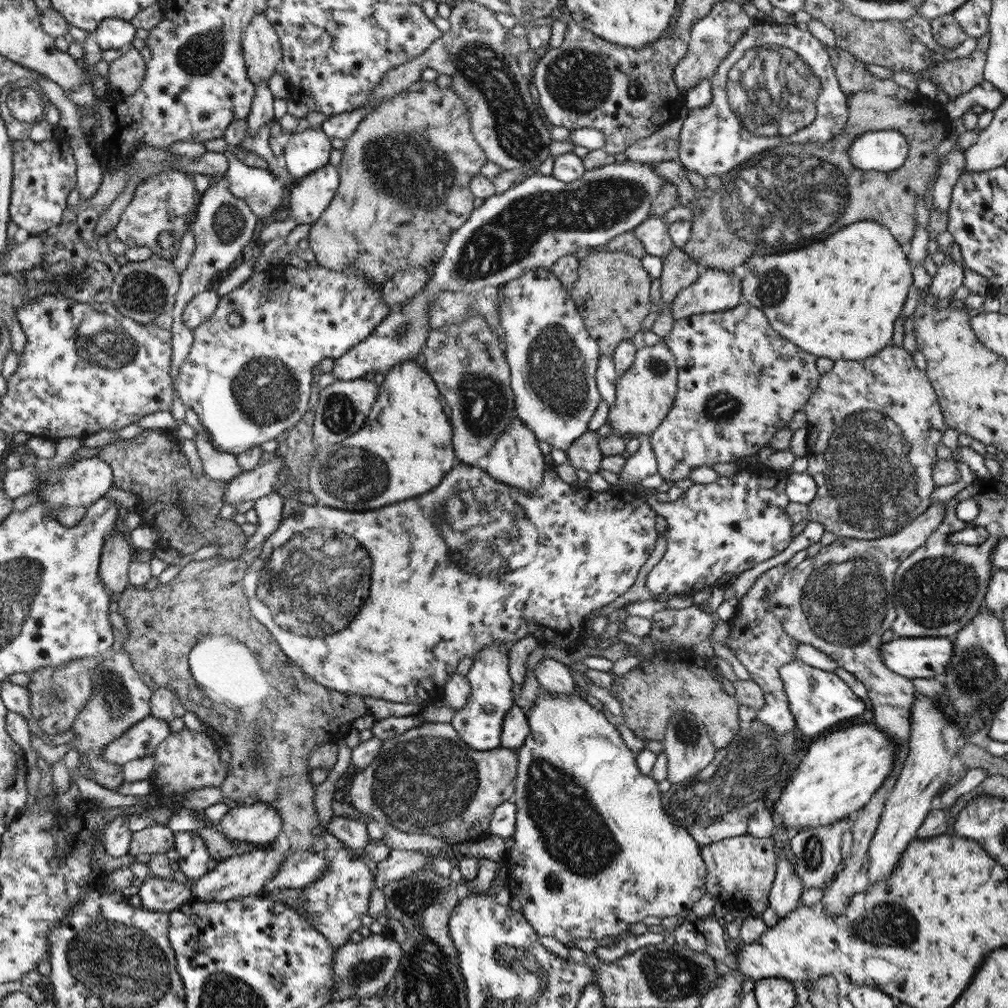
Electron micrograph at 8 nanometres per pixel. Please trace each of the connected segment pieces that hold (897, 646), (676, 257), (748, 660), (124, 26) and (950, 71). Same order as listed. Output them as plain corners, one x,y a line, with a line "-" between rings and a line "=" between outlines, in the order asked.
897,637
882,643
879,650
882,662
894,673
906,678
927,679
944,674
953,657
953,638
=
676,246
662,258
661,262
662,272
659,277
661,300
665,304
670,304
683,288
694,284
702,269
683,249
=
780,563
758,576
748,592
739,600
738,610
728,621
730,636
724,640
734,656
744,664
751,679
763,688
764,706
757,711
756,719
766,724
778,734
794,730
795,718
789,707
789,700
785,691
779,670
788,662
796,660
795,650
799,642
786,634
782,623
767,609
767,602
778,583
790,569
787,563
=
110,18
97,27
92,37
96,39
96,44
99,44
101,50
120,49
131,44
136,29
132,23
=
976,49
968,58
959,58
940,63
936,70
939,87
953,99
970,92
983,81
983,67
987,53

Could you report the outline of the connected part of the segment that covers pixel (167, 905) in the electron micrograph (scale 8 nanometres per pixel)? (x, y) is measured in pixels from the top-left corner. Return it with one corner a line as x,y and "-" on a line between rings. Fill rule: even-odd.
152,875
144,880
138,896
142,899
142,908
166,914
182,909
193,900
190,886
175,882
174,878
160,879

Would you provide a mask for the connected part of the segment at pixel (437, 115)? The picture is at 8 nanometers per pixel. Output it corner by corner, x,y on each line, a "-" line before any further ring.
419,79
406,90
395,94
390,100
378,105
362,122
356,127
355,133
347,138
346,147
342,150
342,162
338,166
340,174
340,185
337,193
328,203
320,218
311,225
309,230
309,247
315,254
315,262
321,266
329,267
330,270
347,270
349,266
363,270
369,280
375,284
383,284
393,277
393,274
401,268
406,270
411,266
423,266
434,263
442,256
450,235
460,228
470,216
474,208
474,198
470,188
470,181
480,173
480,168
488,163
485,153
470,128
469,110
465,102
448,86
438,87
435,81
424,81

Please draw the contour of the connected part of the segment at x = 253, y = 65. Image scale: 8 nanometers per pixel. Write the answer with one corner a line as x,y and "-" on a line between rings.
266,12
254,16
245,30
244,53
249,78
252,79
255,88
259,82
270,82
276,64
284,56
280,43
279,34
274,30

